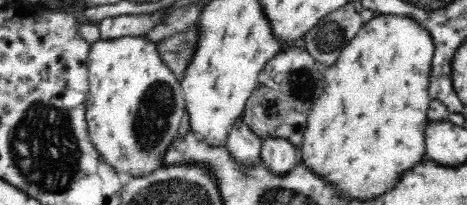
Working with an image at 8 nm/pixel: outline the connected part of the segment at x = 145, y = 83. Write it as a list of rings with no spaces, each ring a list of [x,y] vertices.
[[[144,35],[99,39],[87,53],[89,92],[86,119],[91,142],[122,178],[140,177],[159,167],[159,158],[177,136],[186,108],[181,82],[163,61],[157,43]]]

